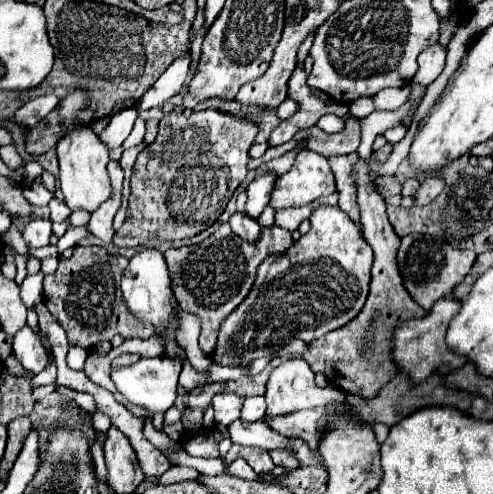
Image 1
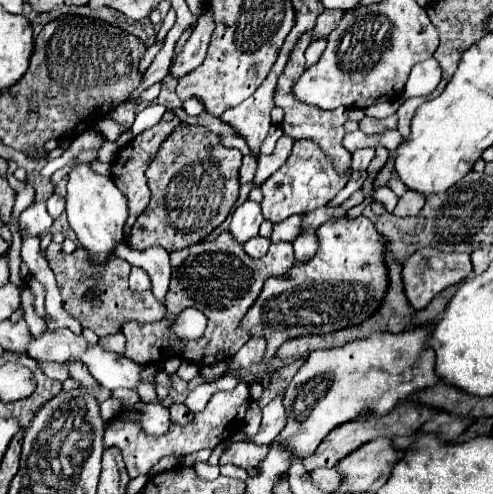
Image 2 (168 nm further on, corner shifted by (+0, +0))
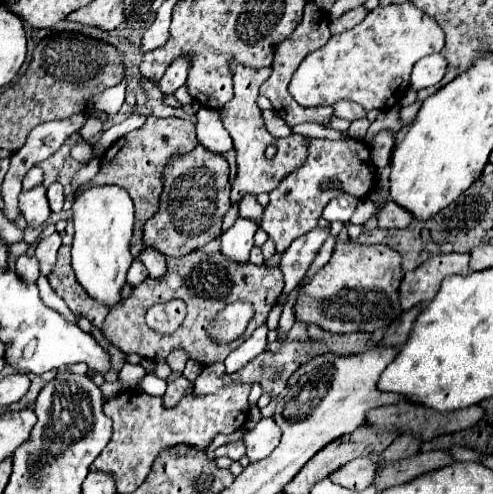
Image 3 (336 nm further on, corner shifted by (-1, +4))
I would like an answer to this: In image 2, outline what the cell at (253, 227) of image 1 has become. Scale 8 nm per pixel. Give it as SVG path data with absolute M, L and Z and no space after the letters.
M255 236L255 238L249 238L249 240L243 244L243 248L245 248L245 252L247 252L251 258L261 258L261 256L267 254L269 244L271 244L269 238Z

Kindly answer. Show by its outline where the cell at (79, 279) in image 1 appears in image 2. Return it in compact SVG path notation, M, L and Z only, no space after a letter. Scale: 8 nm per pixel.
M53 242L53 244L49 244L45 256L49 260L51 270L55 272L57 286L59 286L61 298L63 298L63 308L75 320L79 320L83 328L93 330L99 338L119 332L123 322L127 322L127 320L147 324L147 322L157 322L165 316L163 304L159 304L151 292L133 294L129 290L127 278L129 278L131 264L117 258L115 254L111 254L103 264L95 264L95 262L91 262L87 250L77 248L73 254L65 254L61 250L61 244Z

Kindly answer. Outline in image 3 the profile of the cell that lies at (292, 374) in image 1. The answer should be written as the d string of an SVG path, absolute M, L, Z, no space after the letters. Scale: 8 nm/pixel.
M262 418L250 432L246 432L246 436L242 440L248 448L246 456L252 464L252 462L258 462L258 460L270 456L270 452L280 442L280 428L276 426L274 418Z

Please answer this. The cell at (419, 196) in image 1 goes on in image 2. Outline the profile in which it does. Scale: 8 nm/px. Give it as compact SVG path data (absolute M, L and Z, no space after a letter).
M407 190L405 196L399 198L399 204L397 204L397 208L393 212L397 216L415 216L423 208L423 204L425 204L425 196L421 192Z

